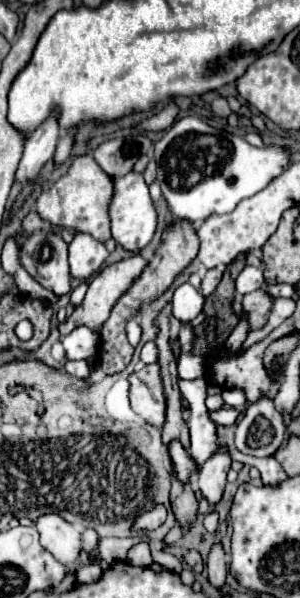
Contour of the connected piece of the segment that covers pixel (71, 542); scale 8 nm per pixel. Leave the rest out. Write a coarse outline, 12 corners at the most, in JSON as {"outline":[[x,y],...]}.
{"outline":[[55,513],[35,519],[41,545],[63,565],[83,547],[81,531]]}

